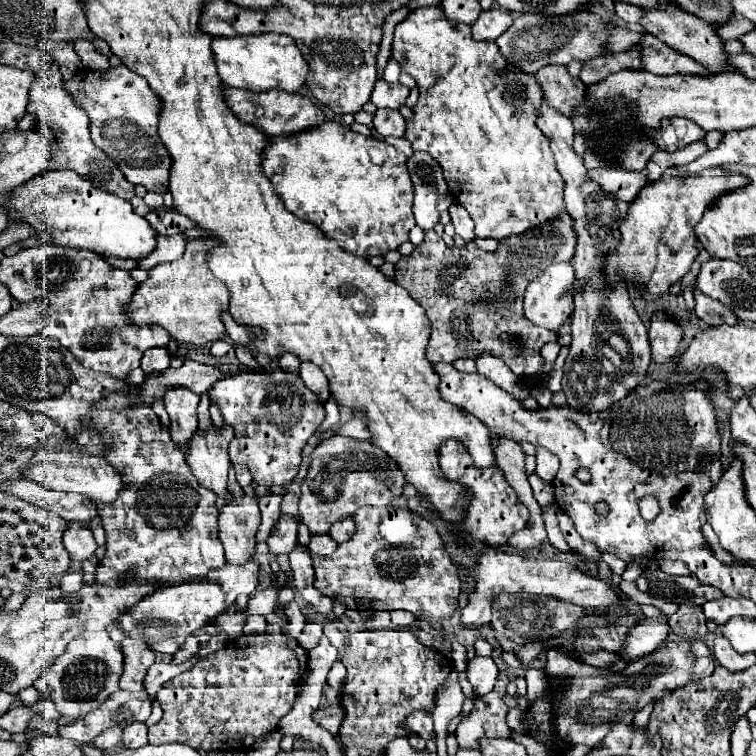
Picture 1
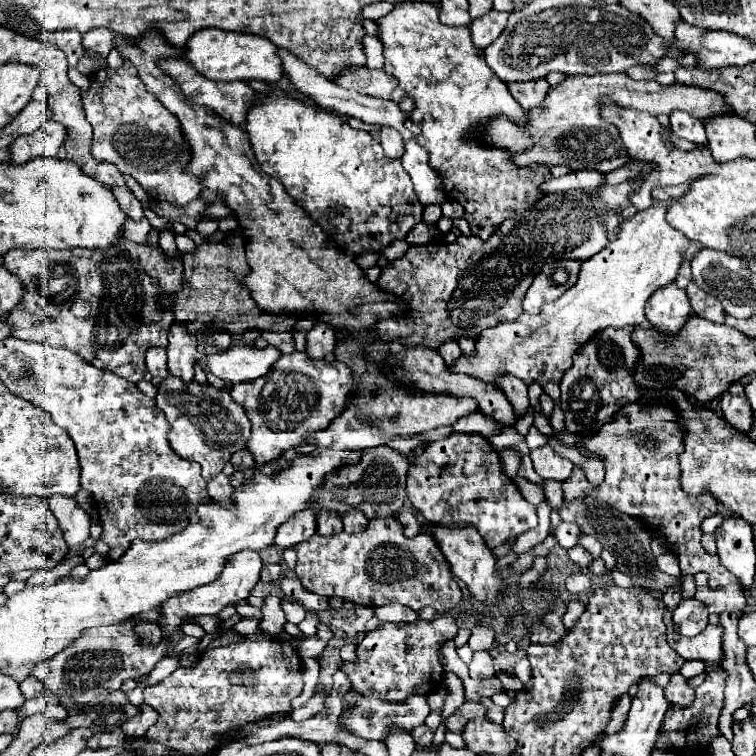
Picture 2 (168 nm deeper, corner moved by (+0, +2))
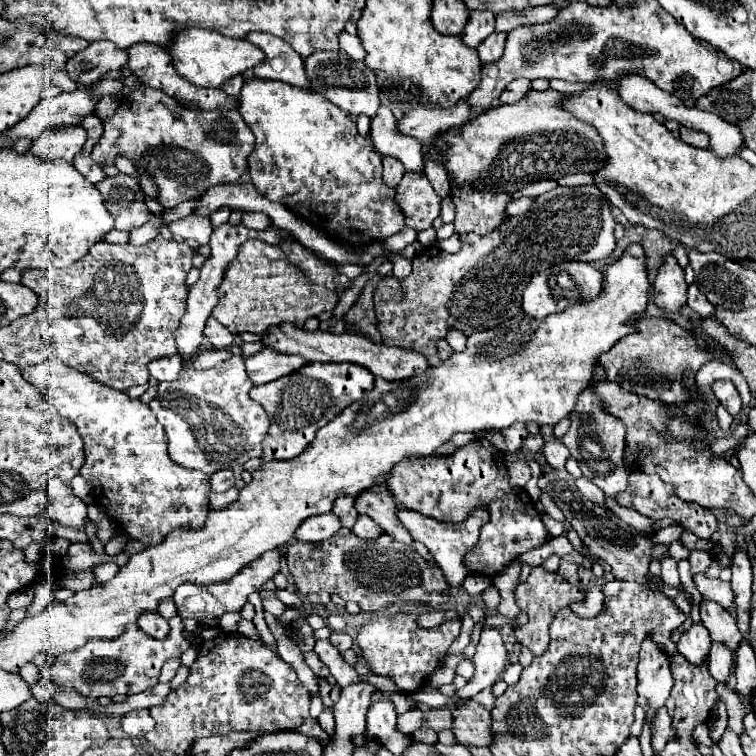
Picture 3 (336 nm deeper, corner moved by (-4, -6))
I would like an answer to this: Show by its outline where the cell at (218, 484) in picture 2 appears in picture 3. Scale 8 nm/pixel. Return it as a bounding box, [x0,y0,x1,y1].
[210,469,236,493]

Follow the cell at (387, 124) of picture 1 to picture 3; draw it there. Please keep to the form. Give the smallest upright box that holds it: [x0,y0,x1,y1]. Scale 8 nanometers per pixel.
[382,157,406,189]

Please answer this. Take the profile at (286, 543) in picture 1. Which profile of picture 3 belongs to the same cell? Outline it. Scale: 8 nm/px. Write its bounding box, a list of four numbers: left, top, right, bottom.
[296,513,342,543]

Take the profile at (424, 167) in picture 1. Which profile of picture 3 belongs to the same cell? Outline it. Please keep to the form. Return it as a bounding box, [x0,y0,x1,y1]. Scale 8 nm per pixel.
[370,107,424,171]

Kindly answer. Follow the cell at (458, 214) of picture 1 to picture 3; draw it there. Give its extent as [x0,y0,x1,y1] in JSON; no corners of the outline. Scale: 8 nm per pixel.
[440,197,454,223]

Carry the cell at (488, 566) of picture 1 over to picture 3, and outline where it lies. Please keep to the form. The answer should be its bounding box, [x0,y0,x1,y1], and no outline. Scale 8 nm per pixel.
[396,509,488,587]

